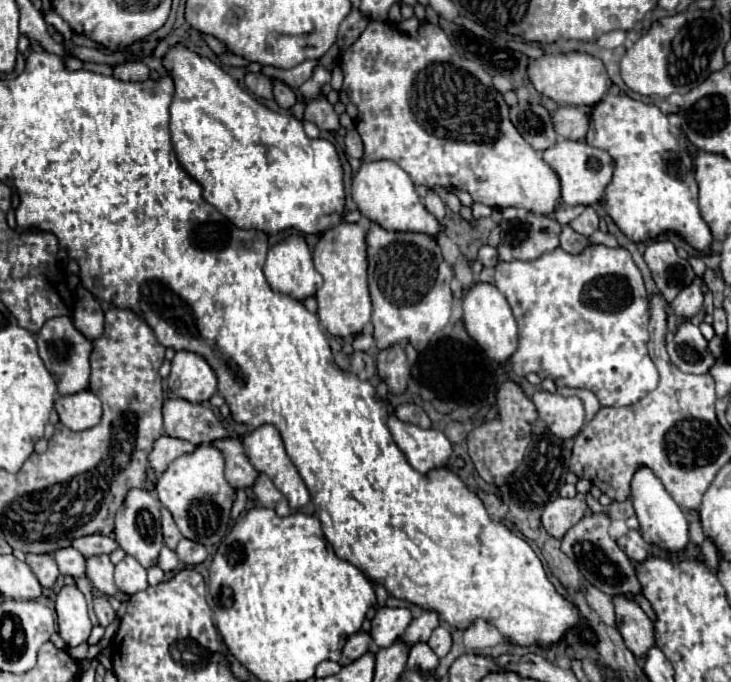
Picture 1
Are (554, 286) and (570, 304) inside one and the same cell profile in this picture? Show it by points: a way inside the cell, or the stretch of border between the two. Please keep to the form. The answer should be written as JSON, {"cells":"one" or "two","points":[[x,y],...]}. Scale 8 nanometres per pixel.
{"cells":"one","points":[[562,290]]}

